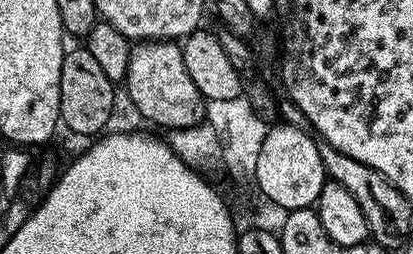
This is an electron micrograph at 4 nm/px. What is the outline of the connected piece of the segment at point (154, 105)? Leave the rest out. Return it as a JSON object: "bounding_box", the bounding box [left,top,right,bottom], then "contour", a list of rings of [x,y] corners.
{"bounding_box":[124,40,207,131],"contour":[[[142,40],[130,47],[128,72],[124,89],[130,93],[130,102],[150,122],[158,126],[167,126],[167,131],[188,129],[206,118],[207,99],[199,92],[198,84],[192,80],[190,69],[182,55],[182,46],[174,40]]]}

